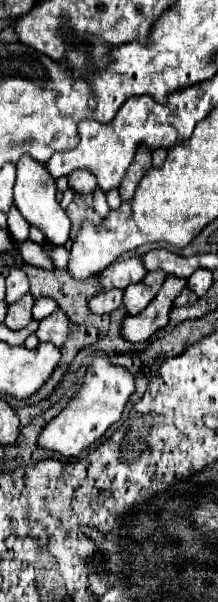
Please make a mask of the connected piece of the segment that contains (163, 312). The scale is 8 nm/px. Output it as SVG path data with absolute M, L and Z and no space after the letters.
M168 276L154 300L136 316L126 316L120 326L120 336L128 342L146 342L152 334L160 332L168 324L168 314L172 310L174 298L184 290L186 280Z

